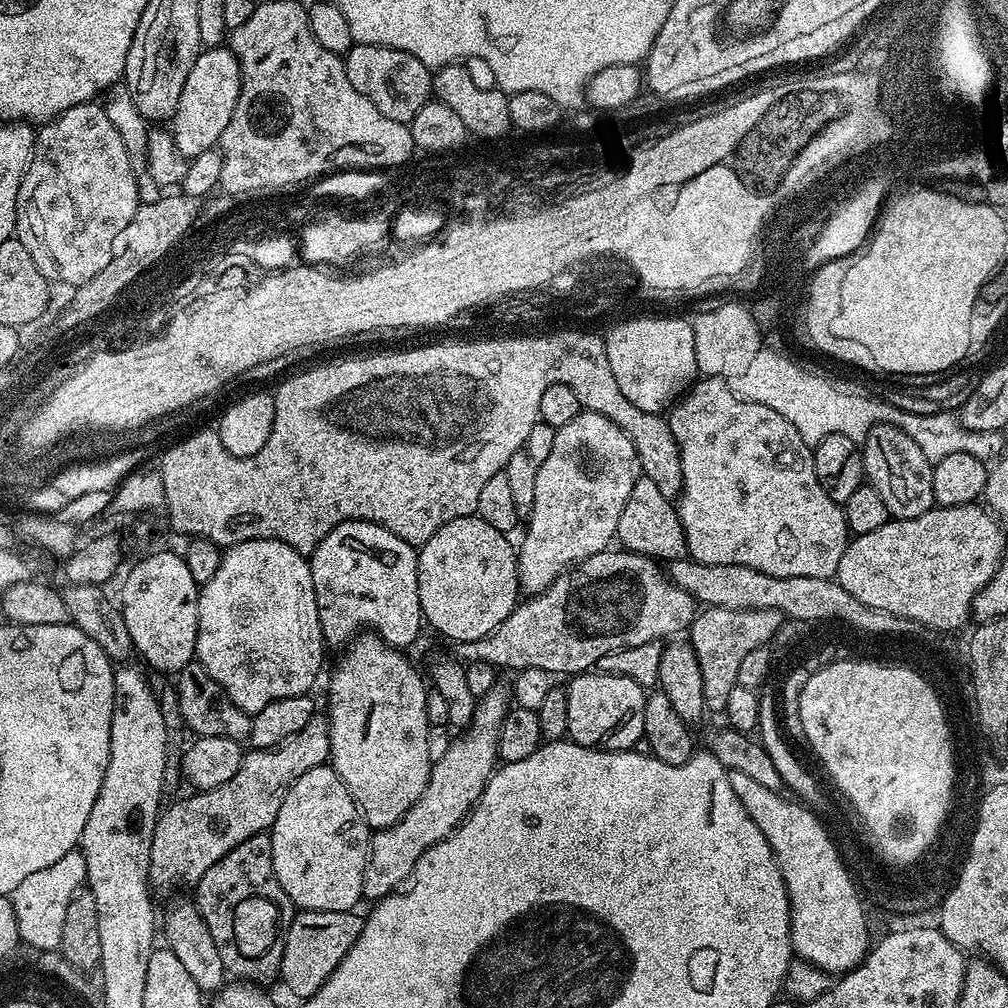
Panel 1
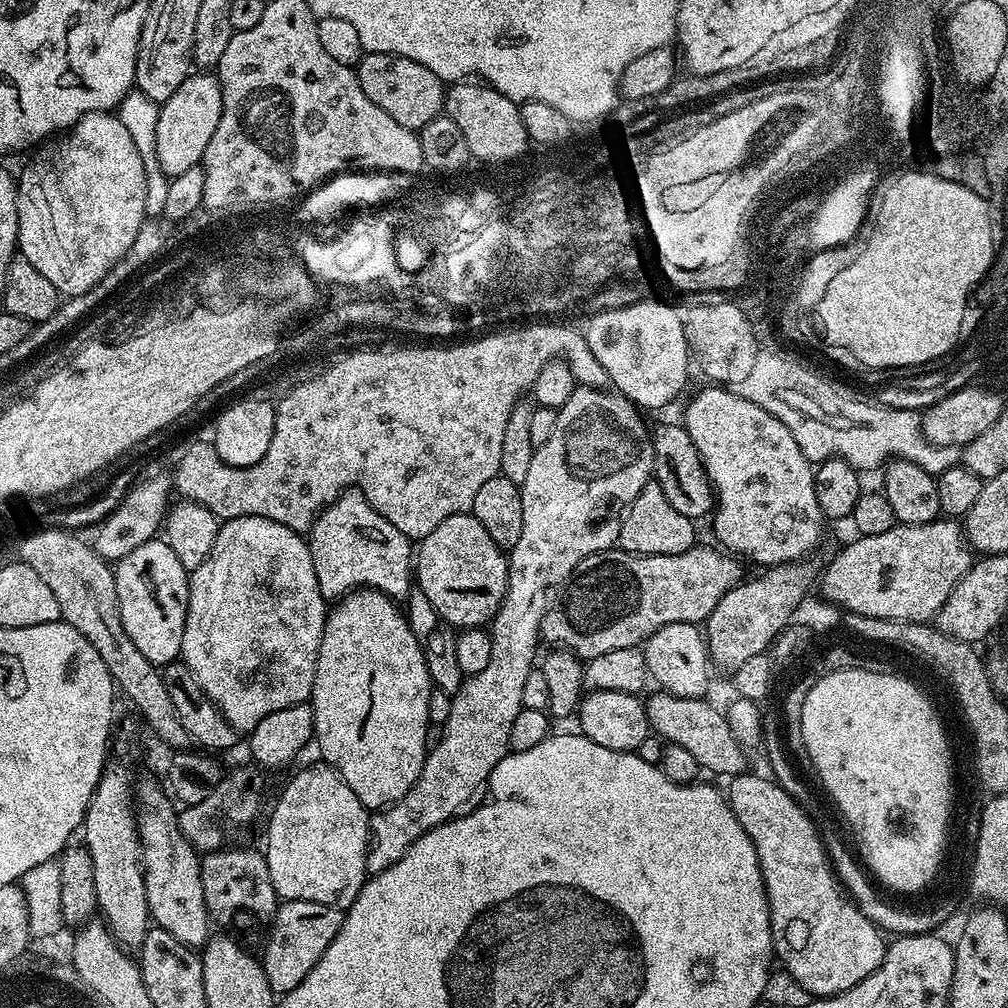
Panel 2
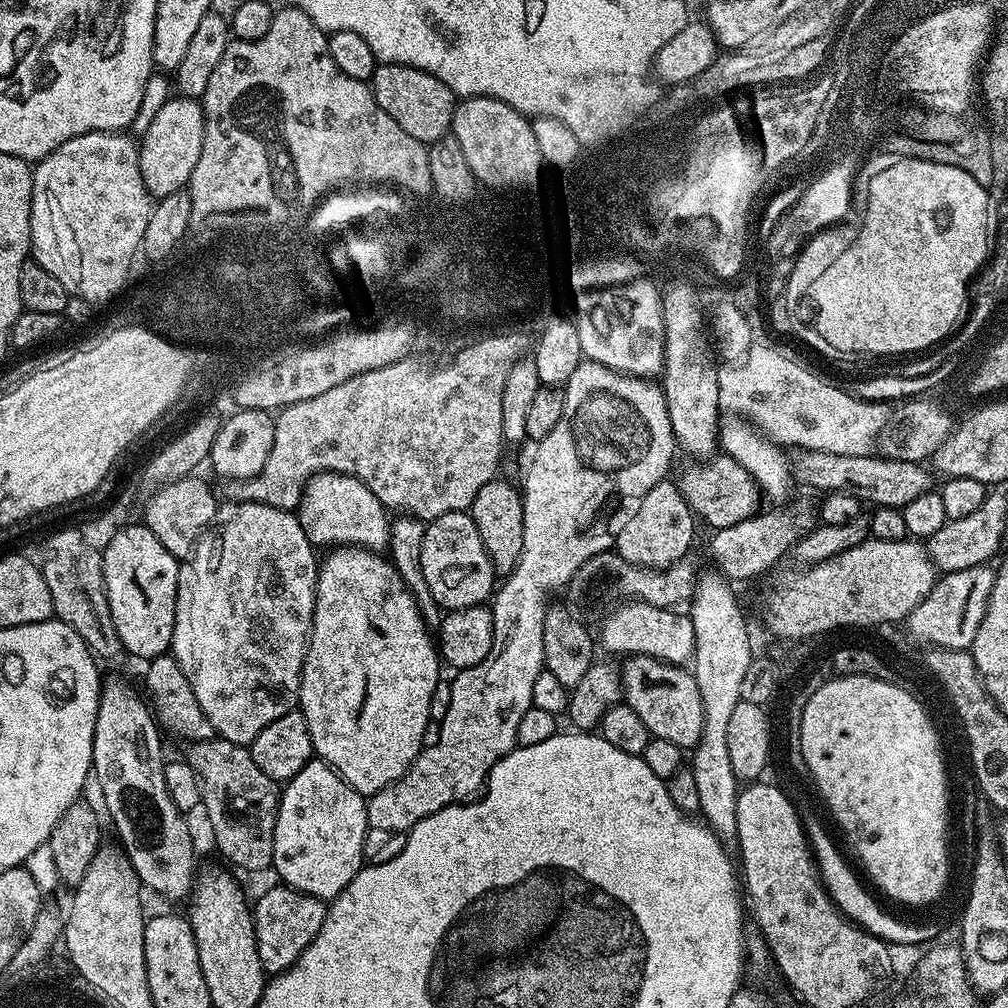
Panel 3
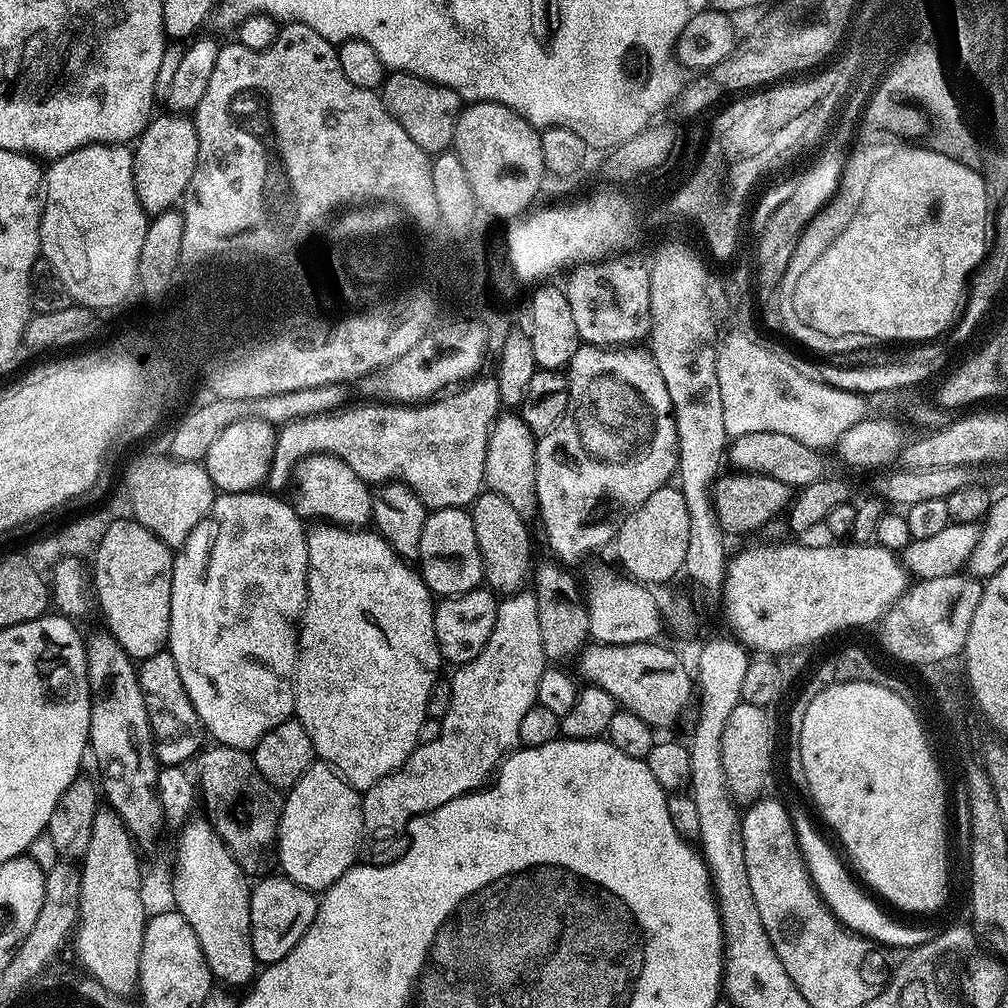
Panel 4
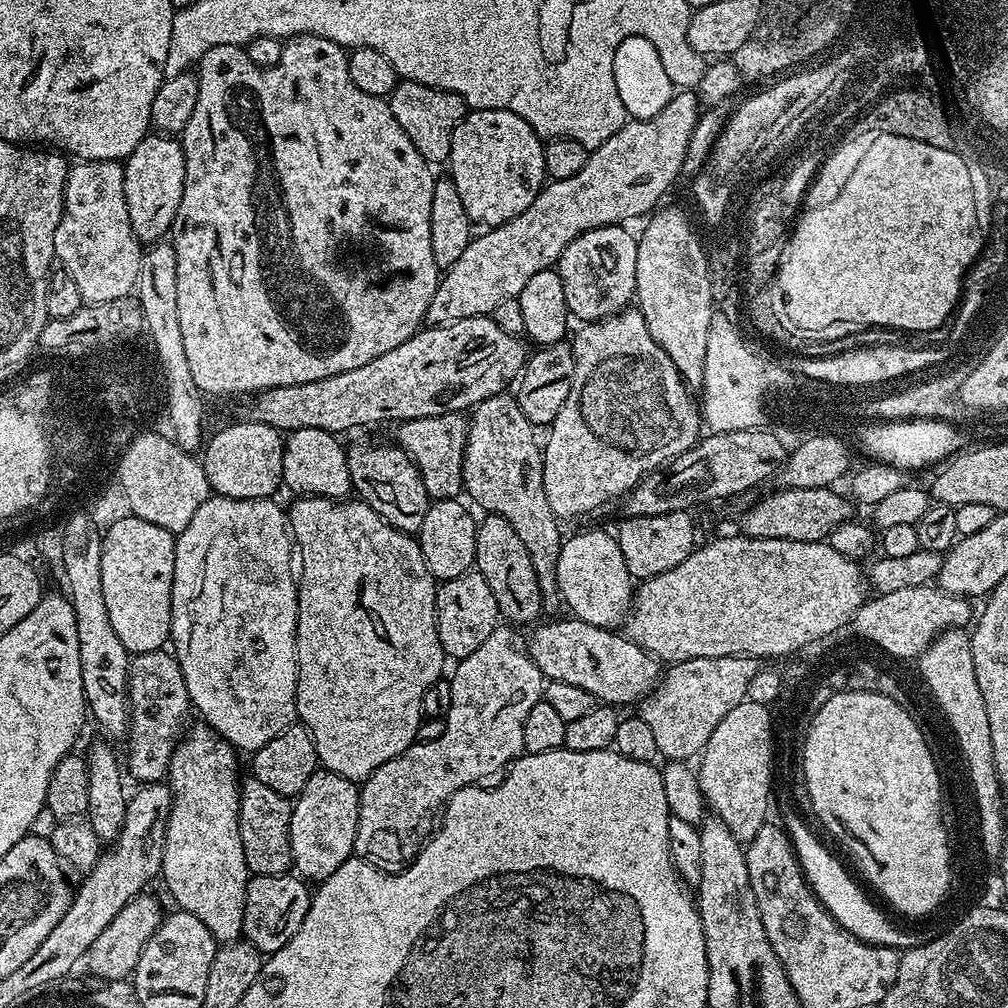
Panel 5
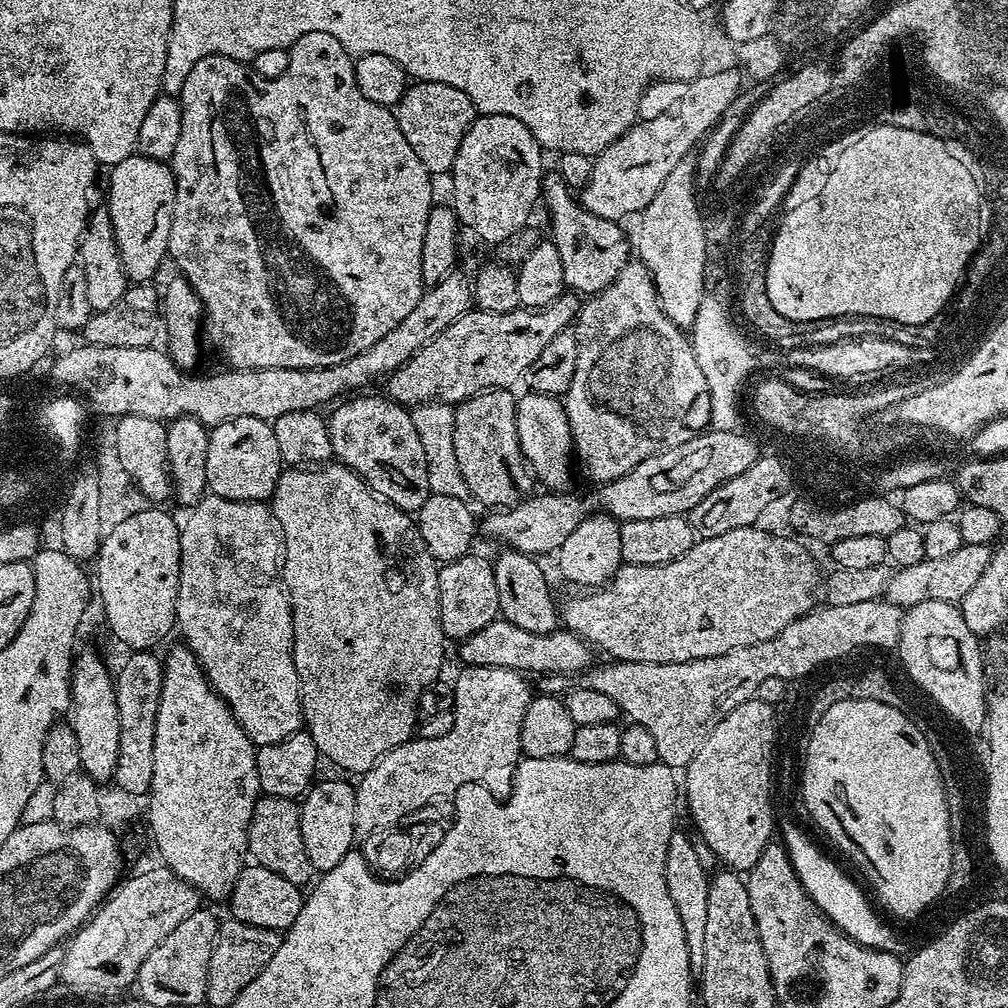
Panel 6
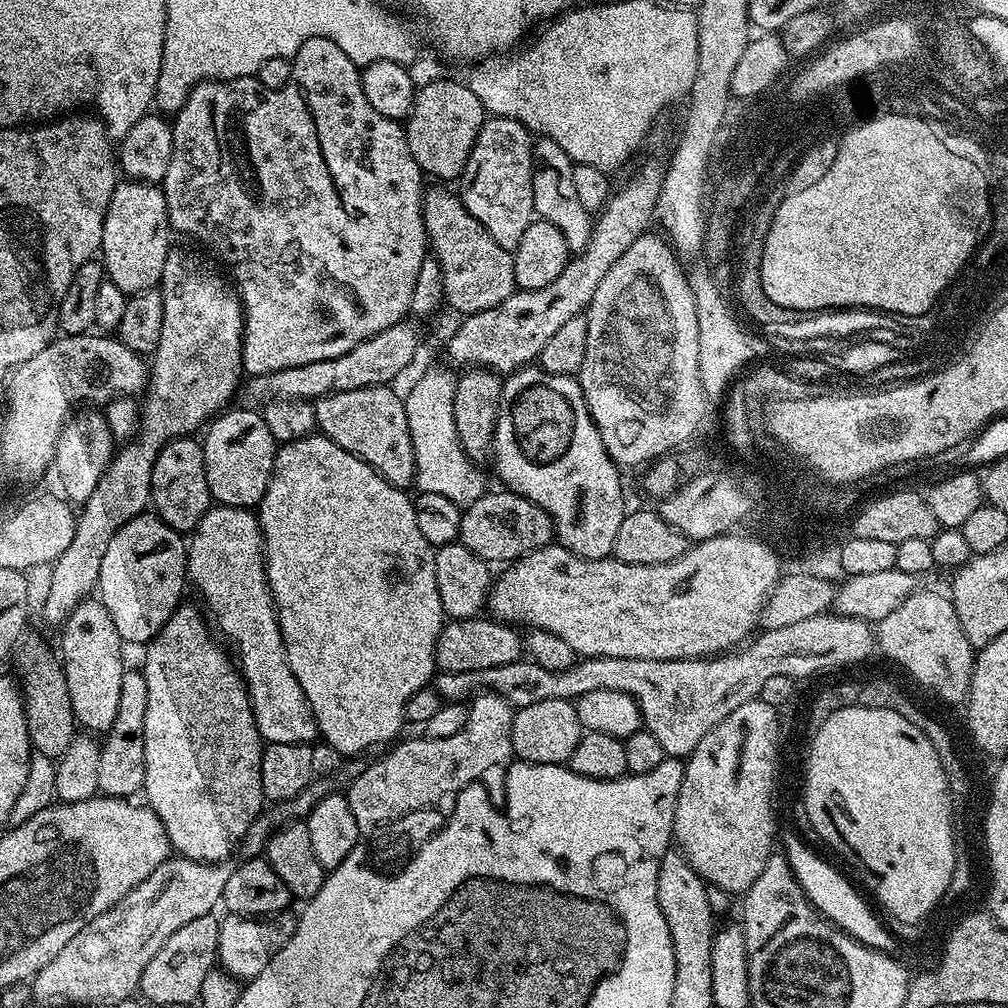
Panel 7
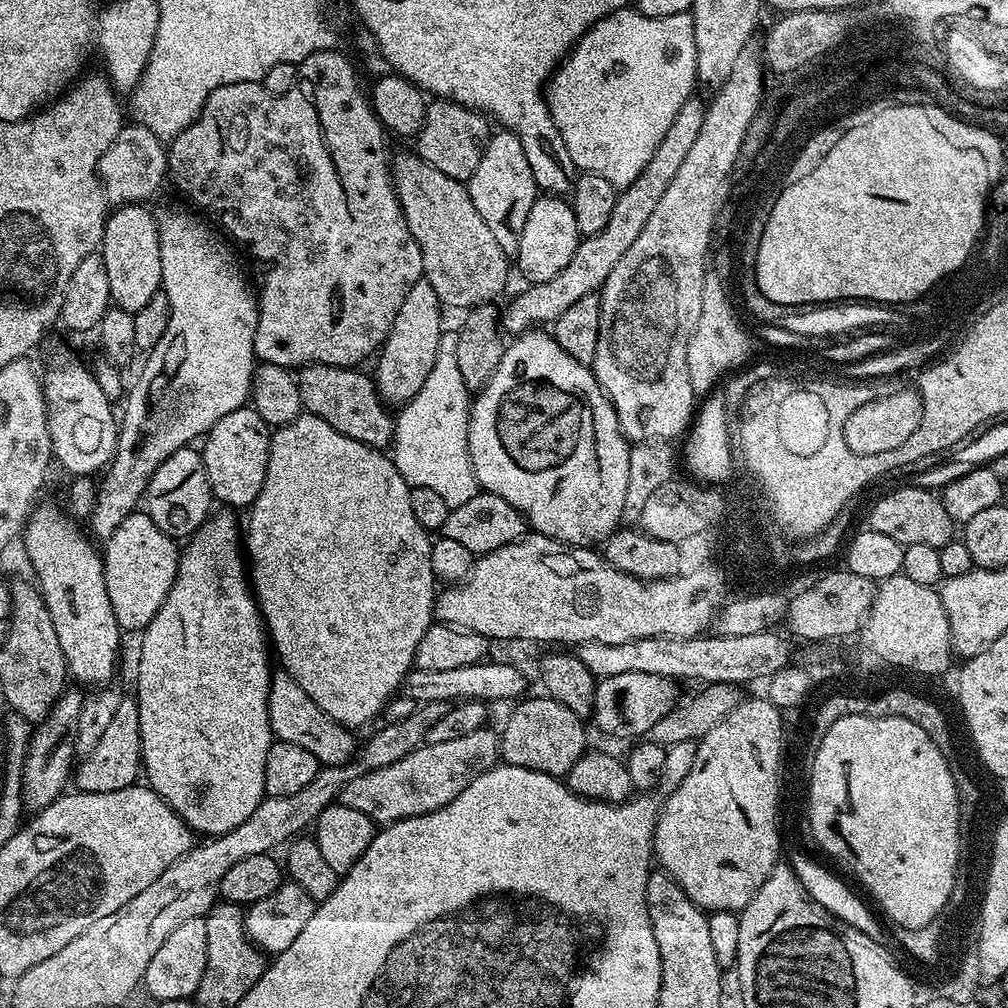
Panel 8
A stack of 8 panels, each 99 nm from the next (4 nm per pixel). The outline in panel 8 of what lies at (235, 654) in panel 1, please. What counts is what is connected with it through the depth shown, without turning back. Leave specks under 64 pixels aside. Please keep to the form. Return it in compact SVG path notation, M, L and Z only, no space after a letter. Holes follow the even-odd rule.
M273 671L272 681L268 687L268 717L272 727L272 735L276 740L285 740L294 746L302 746L302 750L310 750L321 765L346 764L358 747L353 733L343 728L337 720L327 716L317 704L294 682L289 672Z

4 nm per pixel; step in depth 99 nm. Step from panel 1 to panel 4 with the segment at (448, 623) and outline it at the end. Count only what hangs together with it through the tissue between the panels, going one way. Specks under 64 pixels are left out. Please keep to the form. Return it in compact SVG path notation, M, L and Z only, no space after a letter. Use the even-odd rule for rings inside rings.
M437 508L429 511L422 526L418 568L424 585L436 598L466 594L484 584L482 554L478 550L474 522L465 509Z

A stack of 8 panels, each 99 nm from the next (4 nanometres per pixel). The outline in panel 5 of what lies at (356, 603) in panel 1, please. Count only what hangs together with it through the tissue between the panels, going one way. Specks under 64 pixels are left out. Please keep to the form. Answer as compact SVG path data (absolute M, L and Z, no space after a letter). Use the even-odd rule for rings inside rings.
M302 428L287 433L282 454L283 487L302 496L328 496L331 500L347 497L353 491L348 454L345 445L339 444L337 437L326 430Z

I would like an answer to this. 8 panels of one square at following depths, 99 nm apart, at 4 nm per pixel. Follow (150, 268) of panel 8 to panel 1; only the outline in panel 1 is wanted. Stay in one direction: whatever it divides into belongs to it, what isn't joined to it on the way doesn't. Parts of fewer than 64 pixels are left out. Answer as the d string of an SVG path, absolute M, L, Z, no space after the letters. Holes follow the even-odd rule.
M231 47L204 48L196 56L194 66L190 66L190 74L186 74L186 82L182 86L182 98L178 98L178 106L174 110L170 127L170 142L185 158L193 158L210 151L219 145L222 130L226 130L234 106L238 106L240 93L240 63Z

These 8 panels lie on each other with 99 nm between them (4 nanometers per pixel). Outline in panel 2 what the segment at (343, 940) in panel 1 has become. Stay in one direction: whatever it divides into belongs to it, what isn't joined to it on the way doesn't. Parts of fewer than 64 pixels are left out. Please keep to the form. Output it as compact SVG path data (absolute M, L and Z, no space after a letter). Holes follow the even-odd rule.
M285 900L277 907L267 929L268 941L264 944L264 956L262 955L264 973L273 993L283 994L294 990L294 986L298 986L298 982L302 982L302 978L310 974L322 954L326 954L326 946L330 946L343 921L344 912L341 909L326 906L322 902Z

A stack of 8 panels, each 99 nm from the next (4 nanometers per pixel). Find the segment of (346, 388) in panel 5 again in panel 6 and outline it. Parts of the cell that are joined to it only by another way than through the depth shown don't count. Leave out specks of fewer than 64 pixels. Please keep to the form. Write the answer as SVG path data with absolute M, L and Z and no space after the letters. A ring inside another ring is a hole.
M566 290L554 302L535 310L523 306L513 312L465 310L438 338L426 342L418 354L387 377L386 395L405 406L432 401L455 406L487 388L511 389L512 383L527 373L534 358L542 354L550 338L575 321L581 307L581 297Z

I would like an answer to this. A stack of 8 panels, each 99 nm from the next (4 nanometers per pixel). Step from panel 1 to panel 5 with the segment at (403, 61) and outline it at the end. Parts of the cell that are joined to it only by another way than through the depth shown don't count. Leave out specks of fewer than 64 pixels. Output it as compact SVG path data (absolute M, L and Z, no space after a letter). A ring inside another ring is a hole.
M401 79L387 101L394 118L398 118L398 126L406 130L406 138L414 142L418 154L433 166L443 165L450 154L454 130L466 115L464 100L453 92Z

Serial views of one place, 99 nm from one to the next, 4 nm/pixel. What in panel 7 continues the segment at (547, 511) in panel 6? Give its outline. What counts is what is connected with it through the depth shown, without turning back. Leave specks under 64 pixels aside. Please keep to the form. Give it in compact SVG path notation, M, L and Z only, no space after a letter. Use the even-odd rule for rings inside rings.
M507 490L487 491L461 511L458 542L490 564L511 562L535 549L544 548L555 537L548 514L536 503Z

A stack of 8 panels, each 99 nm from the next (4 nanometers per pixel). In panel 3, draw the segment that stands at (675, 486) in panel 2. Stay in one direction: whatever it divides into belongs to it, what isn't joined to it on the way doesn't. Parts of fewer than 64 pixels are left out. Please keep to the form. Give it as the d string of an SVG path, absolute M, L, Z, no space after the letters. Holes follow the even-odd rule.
M723 454L713 455L701 462L692 458L675 473L674 482L692 508L692 515L697 521L709 524L709 529L715 530L726 526L738 526L738 522L749 520L761 511L762 493L756 480L738 462Z

